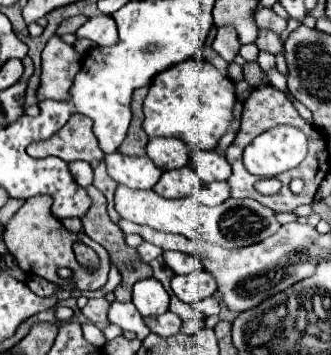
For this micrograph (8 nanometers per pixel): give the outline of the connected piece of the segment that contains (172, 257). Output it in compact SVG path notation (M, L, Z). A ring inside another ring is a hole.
M164 251L164 261L174 273L192 273L202 269L202 263L188 253L178 253L178 251Z

